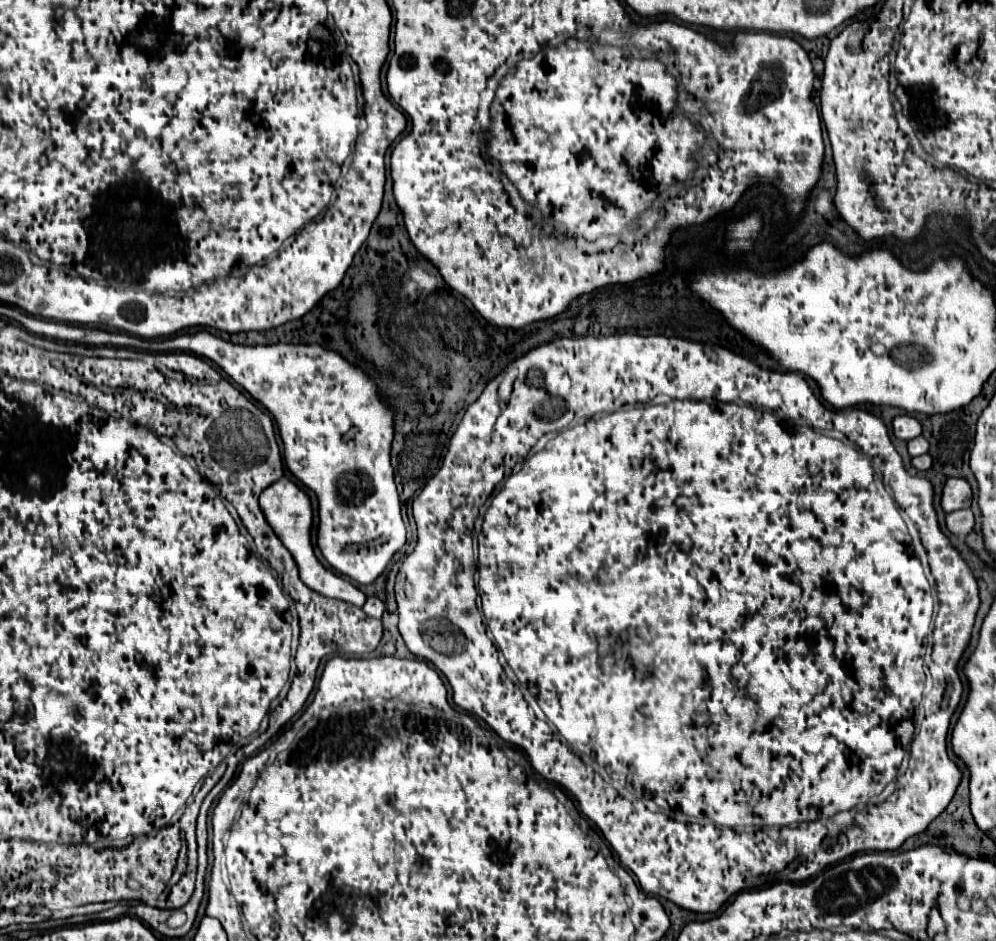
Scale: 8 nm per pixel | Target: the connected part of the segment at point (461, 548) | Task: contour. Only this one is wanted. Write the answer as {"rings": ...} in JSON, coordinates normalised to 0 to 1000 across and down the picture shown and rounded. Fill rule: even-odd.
{"rings":[[[613,356],[613,357],[587,357],[587,358],[584,358],[584,360],[558,360],[558,362],[552,362],[552,365],[548,365],[548,367],[542,367],[542,369],[536,369],[536,371],[532,371],[532,373],[530,373],[530,375],[528,375],[528,377],[526,377],[526,379],[524,379],[524,384],[522,384],[522,382],[520,382],[520,384],[518,384],[518,386],[514,386],[514,388],[512,388],[512,390],[514,390],[514,392],[516,392],[516,396],[514,396],[514,403],[512,403],[512,407],[510,407],[510,411],[508,411],[508,413],[506,413],[506,418],[508,418],[508,420],[506,420],[506,426],[498,426],[498,418],[502,418],[502,411],[504,411],[504,401],[498,401],[498,403],[496,403],[496,405],[492,405],[492,407],[490,407],[490,409],[488,409],[488,413],[486,413],[486,416],[484,416],[484,420],[482,420],[482,422],[480,422],[480,426],[476,426],[476,428],[474,428],[474,430],[472,430],[472,433],[470,433],[470,435],[468,435],[468,439],[466,439],[466,445],[464,445],[464,450],[462,450],[462,452],[460,452],[460,456],[458,456],[458,460],[456,460],[456,464],[454,464],[454,469],[452,469],[452,475],[450,475],[450,481],[448,481],[448,486],[446,486],[446,490],[444,490],[444,496],[442,496],[442,498],[440,498],[440,503],[438,503],[438,505],[436,505],[436,507],[434,507],[434,509],[432,509],[432,511],[430,511],[430,513],[428,513],[428,518],[426,518],[426,520],[424,520],[424,524],[422,524],[422,526],[420,526],[420,528],[418,528],[418,532],[416,532],[416,535],[414,535],[414,541],[416,541],[416,552],[418,552],[418,558],[420,558],[420,577],[418,577],[418,583],[416,583],[416,586],[414,586],[414,588],[412,588],[412,590],[408,590],[408,592],[406,592],[406,594],[404,594],[404,600],[402,600],[402,607],[400,607],[400,611],[398,611],[398,639],[400,639],[400,652],[401,652],[401,662],[400,662],[400,668],[401,668],[401,672],[402,672],[402,675],[404,675],[404,679],[406,679],[406,682],[407,682],[407,685],[408,685],[408,688],[410,688],[410,690],[411,690],[411,692],[412,692],[412,693],[413,693],[413,694],[414,694],[414,695],[415,695],[415,696],[417,696],[417,697],[418,697],[418,698],[421,698],[421,699],[424,699],[424,700],[428,700],[428,702],[434,702],[434,705],[436,705],[436,707],[438,707],[438,709],[440,709],[440,711],[442,711],[442,713],[444,713],[444,715],[446,715],[446,717],[448,717],[448,722],[450,722],[450,726],[452,726],[452,728],[454,728],[454,736],[455,736],[455,739],[454,739],[454,743],[455,743],[455,745],[456,745],[456,747],[458,747],[458,749],[460,749],[460,751],[462,751],[462,753],[466,753],[466,756],[470,756],[470,758],[474,758],[474,760],[480,760],[480,762],[482,762],[482,764],[486,764],[486,766],[488,766],[488,768],[490,768],[490,770],[492,770],[492,773],[494,773],[494,775],[496,775],[496,777],[498,777],[498,779],[500,779],[500,782],[501,782],[501,783],[502,783],[502,784],[504,784],[504,785],[505,785],[505,786],[506,786],[506,787],[508,787],[508,789],[509,789],[509,790],[511,790],[511,791],[513,791],[513,792],[516,792],[516,793],[520,793],[520,794],[524,794],[524,796],[526,796],[526,798],[528,798],[528,800],[530,800],[530,804],[532,804],[532,809],[534,809],[534,813],[536,813],[536,817],[538,817],[538,819],[540,819],[540,821],[542,821],[542,824],[544,824],[544,826],[548,826],[548,828],[552,828],[552,830],[556,830],[556,832],[560,832],[560,834],[564,834],[564,836],[568,836],[568,838],[570,838],[570,841],[572,841],[572,843],[574,843],[574,845],[576,845],[576,847],[578,847],[578,849],[580,849],[580,853],[582,853],[582,860],[584,860],[584,864],[586,864],[586,866],[588,866],[588,868],[590,868],[590,870],[592,870],[592,872],[594,872],[594,875],[596,875],[596,877],[598,877],[598,879],[600,879],[600,881],[602,881],[602,883],[604,883],[604,885],[606,885],[606,889],[608,889],[608,894],[610,894],[610,896],[612,896],[612,898],[614,898],[614,902],[616,902],[616,904],[618,904],[618,906],[620,906],[620,911],[622,911],[622,917],[624,917],[624,919],[627,919],[627,921],[631,921],[631,923],[633,923],[633,926],[635,926],[635,928],[637,928],[637,930],[639,930],[639,932],[641,932],[641,936],[643,936],[643,943],[645,943],[645,945],[647,945],[647,947],[649,947],[649,949],[653,949],[653,951],[661,951],[661,953],[669,953],[669,955],[673,955],[673,957],[675,957],[675,960],[679,960],[679,962],[681,962],[681,964],[685,964],[685,966],[691,966],[691,968],[699,968],[699,970],[719,970],[719,968],[723,968],[723,966],[725,966],[725,962],[727,962],[727,960],[729,960],[729,957],[731,957],[731,955],[733,955],[733,953],[737,953],[737,951],[739,951],[739,949],[743,949],[743,947],[747,947],[747,945],[767,945],[767,940],[777,940],[777,938],[779,938],[779,936],[795,936],[795,938],[799,938],[799,936],[807,936],[807,934],[811,934],[811,932],[815,932],[815,930],[819,930],[819,928],[823,928],[823,926],[825,926],[825,923],[829,923],[829,921],[831,921],[831,919],[835,919],[835,917],[841,917],[841,915],[845,915],[845,913],[849,913],[849,911],[853,911],[853,909],[857,909],[857,906],[863,906],[863,904],[898,904],[898,902],[902,902],[902,900],[904,900],[904,898],[906,898],[906,896],[908,896],[908,894],[910,894],[910,892],[912,892],[912,889],[916,889],[916,887],[922,887],[922,885],[926,885],[926,883],[928,883],[928,881],[930,881],[930,879],[932,879],[932,877],[934,877],[934,872],[936,872],[936,870],[940,870],[940,868],[942,868],[942,866],[944,866],[944,864],[946,864],[946,862],[948,862],[948,860],[950,860],[950,855],[952,855],[952,853],[954,853],[954,849],[956,849],[956,847],[958,847],[958,843],[960,843],[960,836],[962,836],[962,834],[964,834],[964,830],[966,830],[966,817],[964,817],[964,815],[962,815],[962,813],[960,813],[960,809],[958,809],[958,807],[954,807],[954,802],[952,802],[952,794],[950,794],[950,785],[951,785],[951,783],[952,783],[952,777],[953,777],[953,772],[954,772],[954,762],[956,762],[956,760],[958,760],[958,756],[960,756],[960,751],[962,751],[962,747],[964,747],[964,743],[966,743],[966,724],[964,724],[964,717],[962,717],[962,702],[964,702],[964,698],[966,698],[966,694],[968,694],[968,692],[970,692],[970,688],[972,688],[972,683],[974,683],[974,673],[976,673],[976,666],[978,666],[978,656],[980,656],[980,649],[982,649],[982,643],[984,643],[984,637],[982,637],[982,622],[980,622],[980,615],[978,615],[978,611],[976,611],[976,607],[974,607],[974,605],[972,605],[972,600],[970,600],[970,598],[968,598],[968,594],[966,594],[966,592],[964,592],[964,590],[962,590],[962,586],[960,586],[960,583],[958,583],[958,581],[956,581],[956,579],[954,579],[954,575],[952,575],[952,571],[950,571],[950,569],[948,569],[948,566],[946,566],[946,564],[944,564],[944,558],[942,558],[942,549],[940,549],[940,543],[938,543],[938,539],[936,539],[936,526],[938,526],[938,522],[936,522],[936,515],[934,515],[934,511],[932,511],[932,509],[930,509],[930,507],[928,507],[928,506],[926,506],[926,505],[912,505],[912,503],[910,503],[910,498],[908,498],[908,496],[906,496],[906,488],[904,488],[904,484],[902,484],[902,479],[900,479],[900,477],[898,477],[898,473],[896,473],[896,469],[894,469],[894,464],[892,464],[892,458],[890,458],[890,452],[888,452],[888,450],[886,450],[886,445],[884,445],[884,443],[880,443],[880,441],[876,441],[876,439],[871,439],[871,437],[863,437],[863,435],[855,435],[855,437],[833,437],[833,435],[827,435],[827,430],[825,430],[825,428],[823,428],[823,426],[821,426],[821,424],[819,424],[819,422],[817,422],[817,418],[815,418],[815,416],[813,416],[813,411],[811,411],[811,407],[809,407],[809,403],[807,403],[807,401],[805,401],[805,399],[803,399],[803,396],[787,396],[787,394],[771,394],[771,392],[765,392],[765,390],[761,390],[761,388],[759,388],[759,386],[755,386],[755,384],[751,384],[751,382],[747,382],[747,379],[743,379],[743,377],[737,377],[737,375],[735,375],[735,373],[731,373],[731,371],[727,371],[727,369],[724,369],[724,368],[721,368],[721,367],[707,367],[707,365],[697,365],[697,362],[689,362],[689,360],[679,360],[679,358],[667,358],[667,356],[655,356],[655,358],[645,358],[645,356]],[[849,439],[859,439],[859,450],[861,450],[861,452],[855,452],[855,450],[851,450],[851,443],[849,443]],[[831,458],[835,458],[835,460],[837,460],[837,458],[841,458],[841,460],[843,460],[843,462],[845,462],[845,464],[849,464],[849,469],[843,469],[843,467],[839,467],[839,464],[831,464],[831,462],[827,462],[827,460],[831,460]],[[544,464],[556,464],[556,467],[550,467],[550,471],[548,471],[548,473],[546,473],[546,475],[544,475],[544,477],[542,477],[542,479],[538,479],[538,481],[536,481],[536,486],[534,486],[534,484],[532,484],[532,479],[534,479],[534,475],[536,475],[536,473],[538,473],[538,471],[540,471],[540,467],[544,467]],[[498,515],[502,515],[502,522],[500,522],[500,524],[498,524],[498,526],[496,526],[496,532],[494,532],[494,537],[492,537],[492,541],[490,541],[490,545],[488,545],[488,549],[486,549],[486,558],[484,558],[484,566],[482,566],[482,571],[480,571],[480,607],[482,607],[482,617],[480,617],[480,618],[479,618],[479,620],[478,620],[478,622],[476,622],[476,607],[478,607],[478,592],[476,592],[476,581],[474,581],[474,554],[476,554],[476,552],[478,552],[478,549],[480,549],[480,539],[484,539],[484,537],[486,537],[486,535],[488,535],[488,530],[490,530],[490,528],[492,528],[492,526],[494,526],[494,520],[498,520]],[[904,541],[906,541],[906,543],[908,543],[908,545],[910,545],[910,547],[912,547],[912,549],[914,549],[914,552],[916,552],[916,554],[918,554],[918,557],[917,557],[917,563],[922,563],[922,564],[924,564],[924,573],[926,573],[926,579],[928,579],[928,581],[930,581],[930,586],[932,586],[932,600],[934,600],[934,605],[936,605],[936,611],[938,611],[938,615],[940,615],[940,624],[942,624],[942,635],[939,635],[939,644],[938,644],[938,650],[937,650],[937,656],[936,656],[936,643],[938,643],[938,634],[936,634],[936,628],[934,628],[934,620],[932,620],[932,615],[930,615],[930,611],[928,611],[928,607],[926,607],[926,600],[924,600],[924,594],[922,594],[922,592],[920,592],[920,588],[918,588],[918,583],[916,583],[916,579],[914,579],[914,575],[915,575],[915,570],[914,570],[914,569],[912,569],[912,567],[913,567],[913,565],[914,565],[914,564],[913,564],[913,562],[912,562],[912,561],[913,561],[913,560],[912,560],[912,558],[911,558],[911,554],[910,554],[910,550],[909,550],[909,549],[907,549],[907,548],[906,548],[906,546],[905,546],[905,542],[904,542]],[[478,624],[480,624],[480,625],[479,625],[479,627],[480,627],[480,628],[482,628],[482,634],[484,634],[484,649],[483,649],[483,651],[484,651],[484,654],[468,654],[468,649],[474,649],[474,651],[476,651],[476,649],[478,649]],[[932,684],[933,684],[933,687],[934,687],[934,689],[935,689],[935,692],[936,692],[936,694],[935,694],[935,695],[936,695],[936,702],[934,702],[934,707],[932,707],[932,710],[931,710],[931,711],[930,711],[930,712],[931,712],[931,713],[930,713],[930,712],[929,712],[929,710],[928,710],[928,698],[929,698],[929,695],[930,695],[930,693],[931,693],[931,685],[932,685]],[[897,830],[899,830],[899,831],[900,831],[900,838],[899,838],[899,840],[900,840],[900,841],[898,841],[898,843],[896,843],[896,845],[894,845],[894,847],[892,847],[892,851],[890,851],[890,853],[884,853],[884,855],[871,855],[871,853],[873,853],[873,851],[876,851],[876,849],[878,849],[878,847],[882,847],[882,845],[884,845],[884,843],[886,843],[886,841],[888,841],[888,836],[890,836],[890,834],[892,834],[892,832],[896,832],[896,831],[897,831]],[[857,858],[865,858],[865,872],[869,872],[869,881],[865,881],[865,883],[861,883],[861,887],[855,887],[855,889],[853,889],[853,887],[847,887],[847,885],[841,885],[841,883],[833,883],[833,879],[831,879],[831,872],[835,872],[835,868],[837,868],[837,866],[841,866],[841,864],[845,864],[845,862],[853,862],[853,860],[857,860]]]}

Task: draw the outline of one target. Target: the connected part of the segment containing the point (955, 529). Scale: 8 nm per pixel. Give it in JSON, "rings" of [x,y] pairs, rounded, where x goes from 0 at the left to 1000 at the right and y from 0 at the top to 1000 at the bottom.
{"rings":[[[968,541],[968,543],[956,543],[950,547],[950,560],[956,569],[962,569],[962,571],[970,571],[976,560],[978,560],[978,545],[974,541]]]}

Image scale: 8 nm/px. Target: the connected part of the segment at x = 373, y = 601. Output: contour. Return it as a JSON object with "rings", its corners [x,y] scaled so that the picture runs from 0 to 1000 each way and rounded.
{"rings":[[[369,634],[367,637],[367,641],[363,643],[363,647],[367,649],[367,654],[371,654],[371,656],[378,656],[378,658],[382,658],[384,656],[384,651],[386,651],[386,641],[380,637],[380,634]]]}

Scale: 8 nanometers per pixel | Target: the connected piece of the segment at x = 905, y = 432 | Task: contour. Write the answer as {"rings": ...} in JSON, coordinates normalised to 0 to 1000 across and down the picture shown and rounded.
{"rings":[[[902,441],[896,447],[896,458],[898,458],[898,462],[902,467],[914,469],[914,467],[918,467],[918,464],[922,464],[926,460],[926,454],[916,441]]]}

